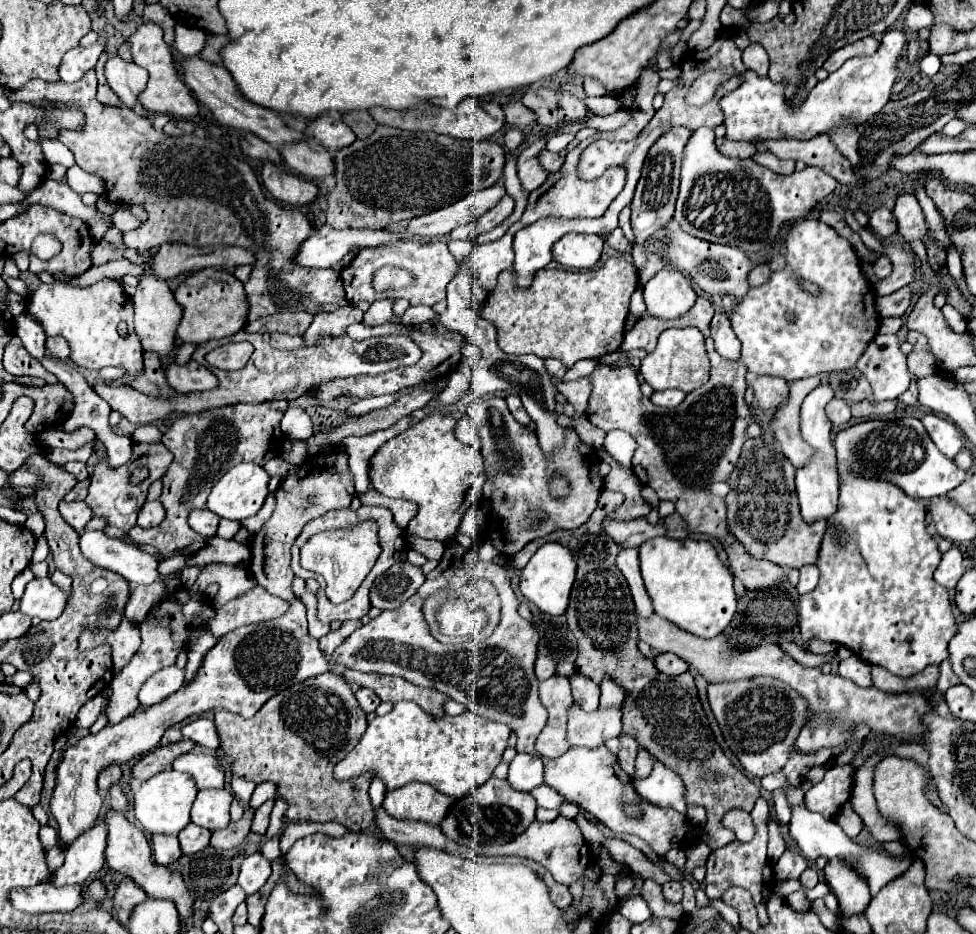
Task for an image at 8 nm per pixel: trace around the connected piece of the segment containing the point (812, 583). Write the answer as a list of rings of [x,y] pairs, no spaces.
[[[804,566],[804,568],[800,568],[800,582],[796,588],[800,594],[812,592],[812,588],[816,588],[818,580],[820,580],[820,570],[816,566]]]

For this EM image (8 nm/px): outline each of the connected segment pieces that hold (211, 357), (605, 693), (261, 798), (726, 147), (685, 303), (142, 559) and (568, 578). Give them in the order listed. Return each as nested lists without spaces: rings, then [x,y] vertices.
[[[250,342],[226,344],[220,348],[214,348],[205,359],[209,365],[220,369],[244,368],[252,352],[254,348]]]
[[[604,678],[600,688],[602,688],[600,708],[612,708],[612,706],[620,706],[624,702],[624,690],[620,690],[620,686],[614,684],[610,678]]]
[[[268,781],[258,784],[249,801],[251,808],[258,808],[266,800],[273,799],[277,794],[277,788],[274,783]]]
[[[716,138],[716,148],[730,158],[752,158],[756,146],[752,142],[732,142],[728,138]]]
[[[672,268],[660,270],[644,284],[646,314],[654,318],[680,318],[694,306],[696,298],[698,296],[692,290],[688,278]]]
[[[102,530],[84,532],[80,536],[80,550],[92,564],[124,576],[130,584],[148,586],[164,580],[150,554],[140,552],[120,538],[108,538]]]
[[[558,542],[544,544],[536,550],[536,554],[524,566],[522,576],[520,576],[520,592],[524,594],[526,600],[536,604],[542,612],[558,616],[566,612],[574,578],[576,578],[576,562],[574,562],[572,552]]]

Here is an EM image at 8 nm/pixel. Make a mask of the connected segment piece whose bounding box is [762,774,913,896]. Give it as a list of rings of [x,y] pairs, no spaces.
[[[782,774],[764,776],[764,778],[762,778],[762,788],[764,788],[764,790],[784,788],[784,790],[786,790],[788,800],[790,800],[790,806],[792,806],[792,820],[790,820],[792,824],[788,824],[788,828],[790,828],[792,838],[798,842],[798,848],[800,848],[802,856],[804,856],[808,862],[814,862],[818,856],[826,856],[828,860],[840,858],[846,866],[854,868],[862,878],[866,878],[872,896],[876,896],[878,890],[884,888],[890,880],[898,878],[904,870],[908,870],[908,866],[913,862],[910,858],[894,858],[894,856],[888,856],[888,854],[874,852],[874,850],[870,850],[870,848],[858,844],[856,840],[848,838],[848,836],[844,834],[844,830],[840,830],[840,826],[838,826],[836,822],[822,818],[822,814],[814,814],[814,812],[806,810],[802,788],[788,788],[786,778],[784,778]]]

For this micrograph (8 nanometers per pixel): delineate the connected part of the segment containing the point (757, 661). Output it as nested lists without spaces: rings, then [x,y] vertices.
[[[656,614],[650,618],[638,618],[638,630],[640,630],[640,640],[650,644],[650,648],[658,652],[674,652],[690,666],[694,666],[706,682],[716,684],[716,682],[748,680],[756,676],[770,676],[792,686],[806,700],[808,710],[812,714],[794,742],[794,748],[800,754],[814,754],[814,750],[820,748],[836,748],[848,744],[848,736],[854,734],[856,724],[866,724],[870,732],[892,736],[898,742],[922,744],[922,740],[926,738],[926,728],[922,726],[922,714],[932,712],[934,706],[920,692],[886,694],[876,688],[860,688],[852,680],[846,680],[842,676],[822,674],[820,668],[800,666],[774,642],[760,642],[754,648],[738,648],[738,644],[726,634],[704,640],[686,630],[680,630],[678,626]]]

